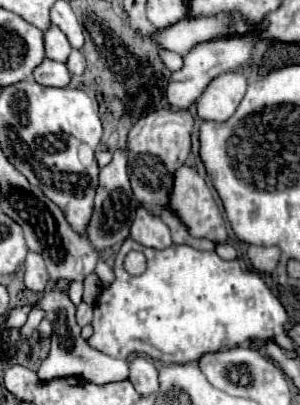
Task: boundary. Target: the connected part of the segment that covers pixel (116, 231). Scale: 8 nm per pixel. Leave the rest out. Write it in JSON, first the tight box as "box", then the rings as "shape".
{"box":[87,150,139,252],"shape":[[[115,150],[113,160],[101,168],[99,172],[99,186],[97,186],[97,196],[95,196],[95,212],[91,218],[91,228],[87,230],[87,236],[97,252],[111,248],[115,244],[121,244],[129,236],[131,220],[135,218],[139,202],[135,200],[129,184],[129,174],[127,174],[127,152],[125,150]]]}

